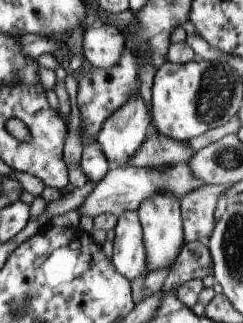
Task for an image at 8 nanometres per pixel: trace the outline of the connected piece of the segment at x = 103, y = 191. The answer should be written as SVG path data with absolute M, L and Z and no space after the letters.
M186 163L166 165L158 169L141 168L128 164L123 168L108 170L101 180L95 181L94 187L86 194L84 201L75 211L79 217L86 215L92 219L100 214L112 214L118 217L123 214L123 211L136 211L141 201L151 195L172 194L180 199L184 194L196 190L202 184L204 183L198 177L194 177Z

